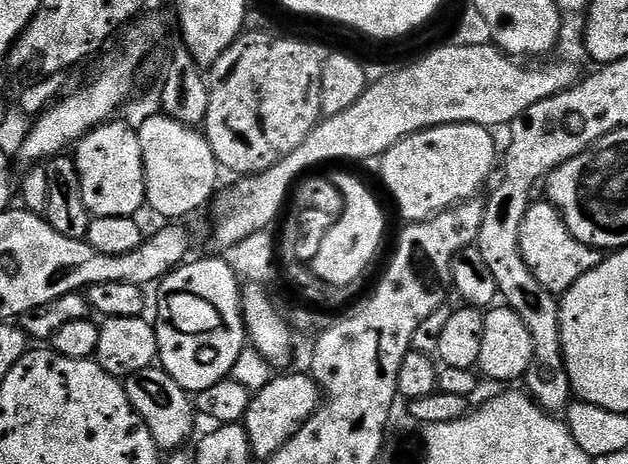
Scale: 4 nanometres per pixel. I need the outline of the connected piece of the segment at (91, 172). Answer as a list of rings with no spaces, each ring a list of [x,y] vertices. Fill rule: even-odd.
[[[114,119],[92,129],[77,142],[75,160],[79,179],[83,183],[83,203],[87,203],[93,217],[131,217],[140,214],[140,209],[145,205],[145,168],[143,147],[139,147],[139,135],[134,126]]]

